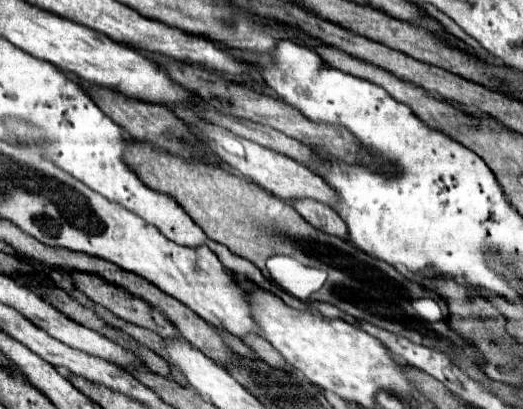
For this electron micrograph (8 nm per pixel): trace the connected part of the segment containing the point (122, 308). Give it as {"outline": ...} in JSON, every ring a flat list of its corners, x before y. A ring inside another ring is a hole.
{"outline":[[72,271,72,279,78,291,86,293,90,301,106,307,116,317,130,321,138,327,150,329,164,339,178,335,174,325,168,319,164,319,164,315,158,309,148,305,144,299,134,297,132,293,124,291,122,287,108,283,96,275,82,273,82,271]]}

